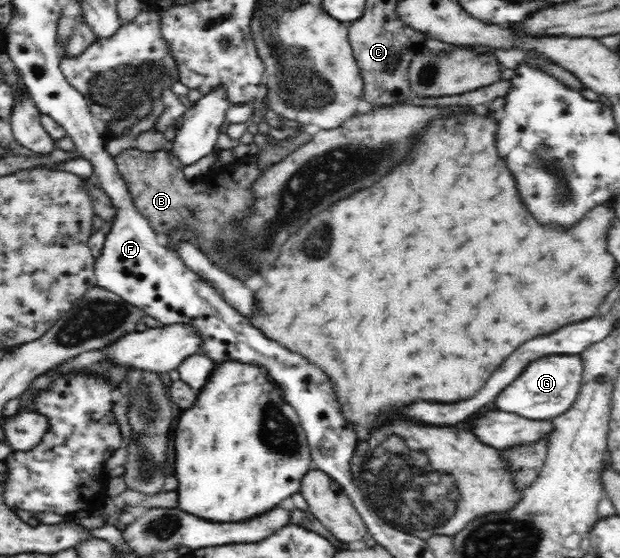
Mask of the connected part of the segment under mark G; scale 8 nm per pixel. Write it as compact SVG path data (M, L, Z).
M552 354L535 359L530 366L493 400L492 408L534 421L551 420L574 404L582 380L582 359L577 354Z

